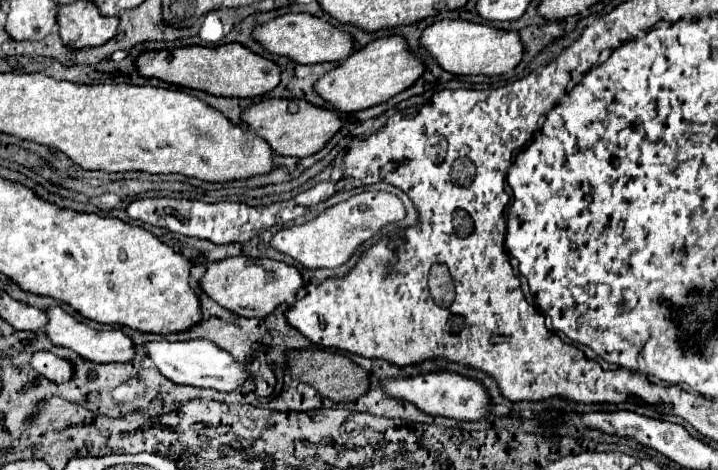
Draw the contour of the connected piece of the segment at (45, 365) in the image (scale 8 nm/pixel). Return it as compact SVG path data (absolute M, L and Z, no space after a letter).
M38 351L32 355L30 365L34 365L34 369L44 375L46 379L54 381L54 383L64 383L72 377L72 365L60 357L56 357L50 351Z

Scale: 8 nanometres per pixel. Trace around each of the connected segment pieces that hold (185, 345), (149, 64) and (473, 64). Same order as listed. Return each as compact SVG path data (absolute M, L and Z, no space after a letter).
M192 339L192 341L148 341L142 343L144 353L154 361L158 371L178 383L178 385L194 385L204 389L216 389L216 391L234 391L240 387L250 375L244 371L244 365L240 365L232 355L218 349L212 341L206 339Z
M226 43L218 47L190 45L162 51L146 51L136 57L136 69L142 77L156 77L184 89L200 89L210 95L222 97L256 97L272 91L280 83L280 67L252 53L240 43Z
M436 21L420 35L420 49L426 51L444 71L454 75L502 75L522 59L522 43L516 31L500 31L470 21Z

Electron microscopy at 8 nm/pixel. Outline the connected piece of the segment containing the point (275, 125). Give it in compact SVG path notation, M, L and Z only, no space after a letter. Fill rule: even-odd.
M262 99L242 109L240 121L250 127L258 137L264 137L264 141L272 147L276 155L292 157L308 157L320 151L326 141L342 127L338 113L314 107L302 99Z

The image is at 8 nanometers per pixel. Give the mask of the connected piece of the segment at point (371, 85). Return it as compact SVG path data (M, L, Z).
M390 35L374 39L360 51L354 51L348 59L340 61L338 67L328 71L314 83L314 91L324 101L328 101L336 111L354 113L380 105L390 97L398 95L400 91L408 89L422 75L422 71L424 71L422 61L408 51L404 39Z

